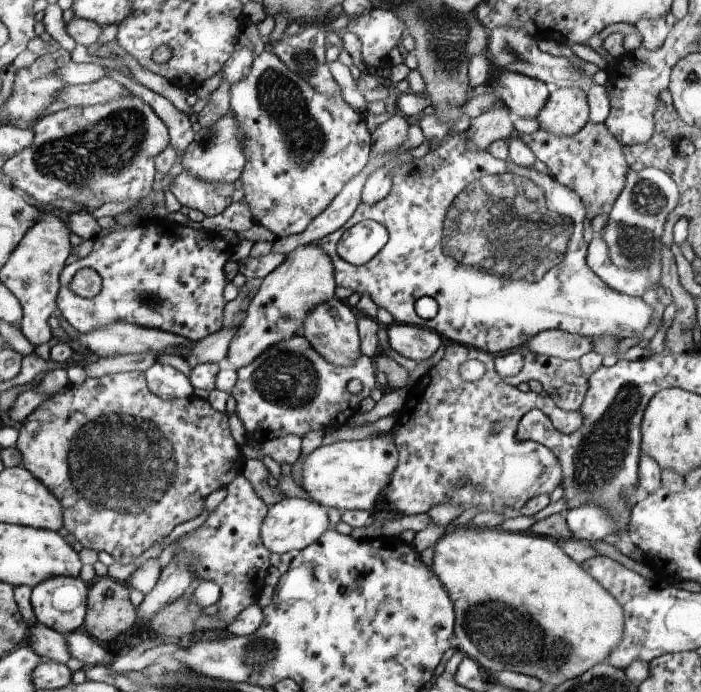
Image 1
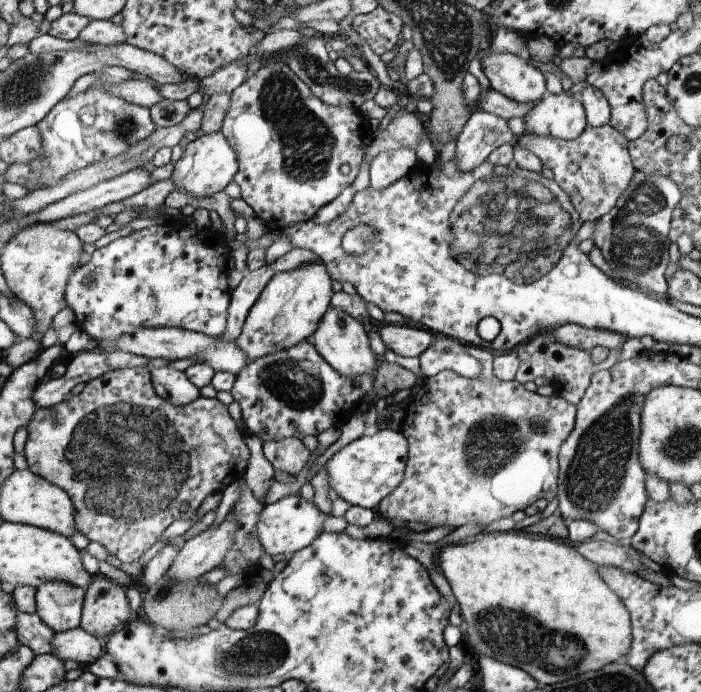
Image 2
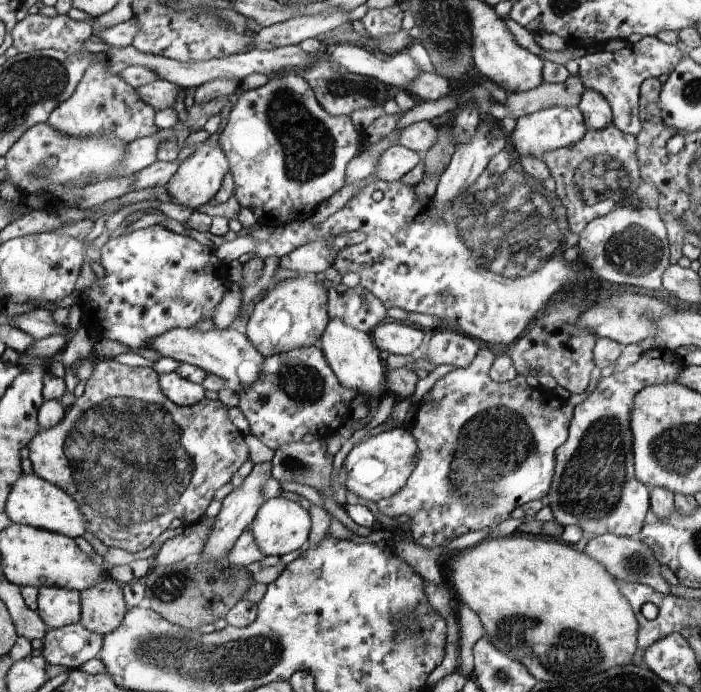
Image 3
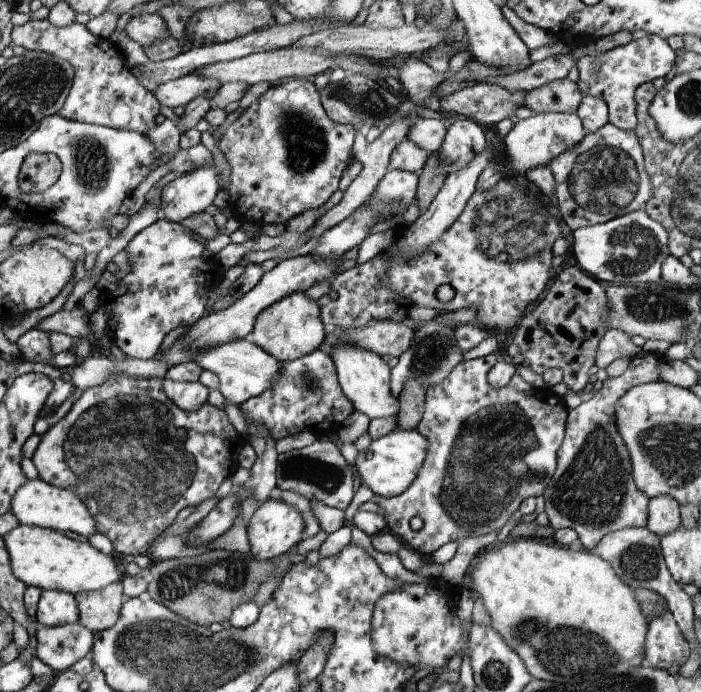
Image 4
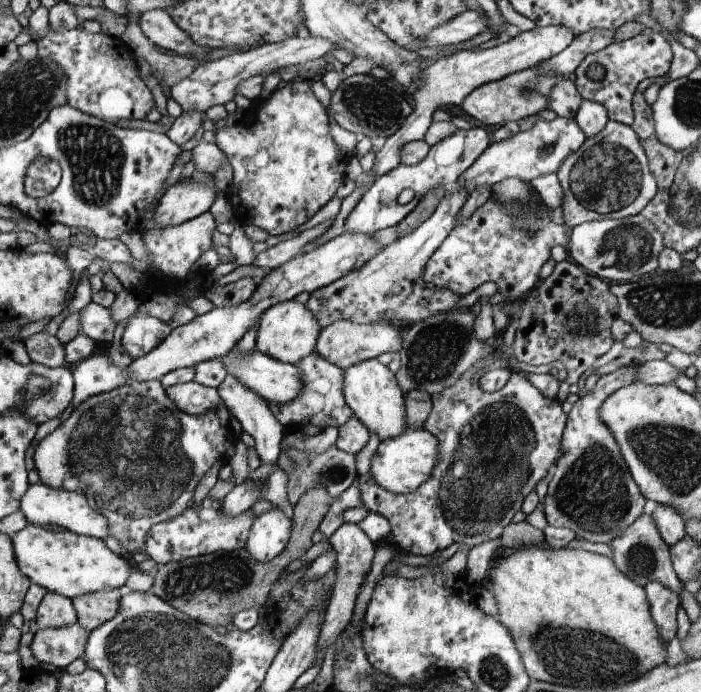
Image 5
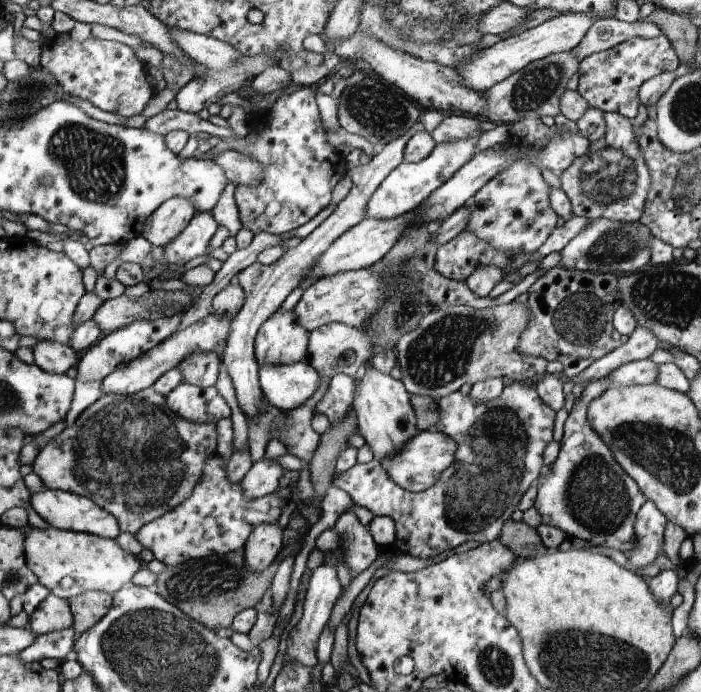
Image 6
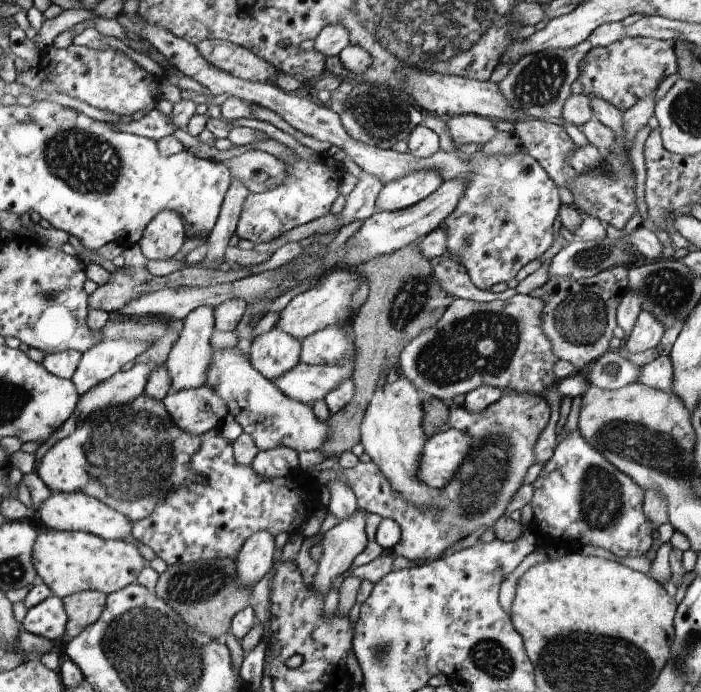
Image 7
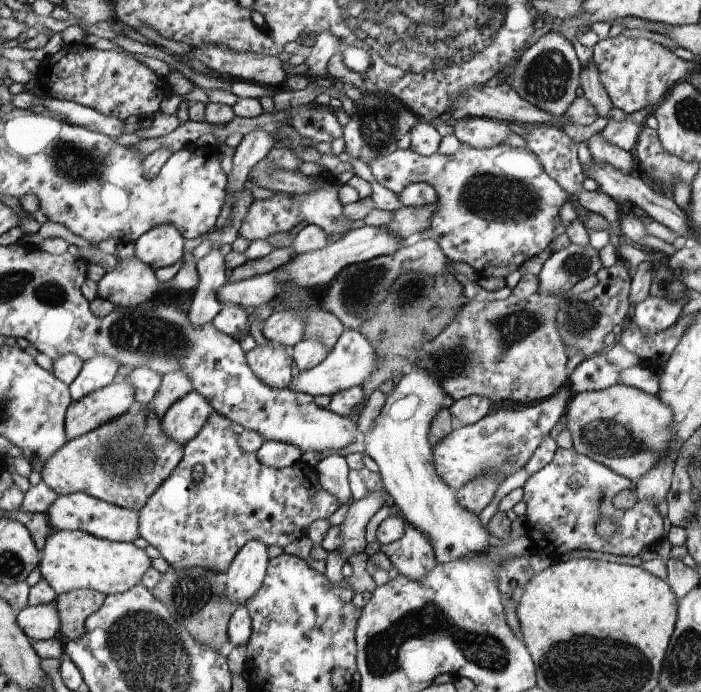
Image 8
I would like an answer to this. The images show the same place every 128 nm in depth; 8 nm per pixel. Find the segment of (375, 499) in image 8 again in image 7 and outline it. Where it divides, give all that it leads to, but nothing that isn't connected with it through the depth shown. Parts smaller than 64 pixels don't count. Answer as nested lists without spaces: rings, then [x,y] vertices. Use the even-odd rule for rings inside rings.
[[[358,508],[351,517],[341,520],[325,532],[324,539],[320,542],[323,554],[319,559],[318,570],[312,584],[312,589],[324,600],[334,579],[344,574],[357,554],[367,547],[367,514],[364,509]]]

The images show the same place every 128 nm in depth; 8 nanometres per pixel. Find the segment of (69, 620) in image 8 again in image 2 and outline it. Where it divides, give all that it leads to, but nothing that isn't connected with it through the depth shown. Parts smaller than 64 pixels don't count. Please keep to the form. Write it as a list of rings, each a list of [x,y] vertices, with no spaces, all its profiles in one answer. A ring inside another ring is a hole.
[[[97,578],[86,589],[79,626],[96,638],[112,635],[131,618],[126,595],[124,586],[109,578]]]

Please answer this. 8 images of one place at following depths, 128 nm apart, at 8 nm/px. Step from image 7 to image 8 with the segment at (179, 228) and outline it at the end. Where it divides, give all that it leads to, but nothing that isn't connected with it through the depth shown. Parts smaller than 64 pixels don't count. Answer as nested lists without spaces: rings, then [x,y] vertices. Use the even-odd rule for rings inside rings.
[[[160,224],[136,240],[135,256],[154,271],[174,266],[185,256],[185,240],[174,224]]]

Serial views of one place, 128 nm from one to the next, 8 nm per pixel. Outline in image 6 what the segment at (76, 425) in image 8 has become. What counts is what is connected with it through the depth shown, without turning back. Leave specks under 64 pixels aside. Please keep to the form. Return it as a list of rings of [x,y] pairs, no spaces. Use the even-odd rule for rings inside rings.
[[[212,312],[185,330],[170,335],[168,339],[158,343],[152,351],[139,356],[132,363],[128,363],[126,366],[122,366],[122,368],[115,368],[106,378],[101,380],[101,391],[106,395],[108,393],[134,395],[142,389],[152,387],[165,372],[178,367],[181,360],[185,359],[186,355],[189,355],[191,352],[215,352],[216,346],[226,342],[229,335],[230,321],[227,318],[226,314],[221,314],[219,317]]]

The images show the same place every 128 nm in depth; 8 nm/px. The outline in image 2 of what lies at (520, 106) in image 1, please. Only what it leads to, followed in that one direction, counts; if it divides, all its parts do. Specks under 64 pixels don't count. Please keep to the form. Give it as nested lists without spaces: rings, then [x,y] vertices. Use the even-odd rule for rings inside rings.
[[[488,52],[481,58],[481,67],[491,90],[518,102],[538,102],[551,88],[545,75],[520,55]]]

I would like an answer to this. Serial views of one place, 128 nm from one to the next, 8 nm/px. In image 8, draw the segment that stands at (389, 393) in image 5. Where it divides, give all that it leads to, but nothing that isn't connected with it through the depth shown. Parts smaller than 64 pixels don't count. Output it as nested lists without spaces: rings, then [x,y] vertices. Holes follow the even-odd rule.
[[[418,366],[408,368],[408,373],[396,380],[393,392],[386,395],[380,414],[367,432],[361,434],[364,453],[376,462],[384,489],[392,496],[396,508],[400,508],[398,515],[430,538],[437,563],[476,556],[489,548],[489,532],[482,527],[479,516],[466,512],[458,504],[456,490],[434,470],[433,447],[429,441],[434,416],[442,408],[450,409],[455,402],[430,372]]]

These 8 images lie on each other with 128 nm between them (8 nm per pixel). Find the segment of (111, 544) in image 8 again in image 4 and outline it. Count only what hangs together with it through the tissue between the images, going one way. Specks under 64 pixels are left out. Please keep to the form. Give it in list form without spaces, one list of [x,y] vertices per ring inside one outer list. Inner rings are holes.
[[[18,525],[2,538],[9,549],[14,574],[28,586],[34,585],[43,590],[56,589],[76,596],[78,593],[102,590],[120,581],[114,553],[102,554],[90,542],[74,540],[63,532]]]

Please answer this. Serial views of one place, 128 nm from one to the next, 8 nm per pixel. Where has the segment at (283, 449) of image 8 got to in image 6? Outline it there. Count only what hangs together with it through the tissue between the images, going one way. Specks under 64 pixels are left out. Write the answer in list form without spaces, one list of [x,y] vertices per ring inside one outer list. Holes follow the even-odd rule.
[[[262,457],[257,460],[241,480],[245,495],[251,499],[266,496],[278,490],[278,480],[282,478],[285,468],[274,459]]]

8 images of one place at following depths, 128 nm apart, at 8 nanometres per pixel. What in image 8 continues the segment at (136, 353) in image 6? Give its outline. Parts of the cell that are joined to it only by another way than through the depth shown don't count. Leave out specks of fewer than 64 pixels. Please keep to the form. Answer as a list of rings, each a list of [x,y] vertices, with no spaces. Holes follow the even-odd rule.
[[[96,354],[94,358],[83,362],[82,369],[70,386],[70,397],[78,401],[92,392],[113,383],[117,371],[122,366],[110,354]]]

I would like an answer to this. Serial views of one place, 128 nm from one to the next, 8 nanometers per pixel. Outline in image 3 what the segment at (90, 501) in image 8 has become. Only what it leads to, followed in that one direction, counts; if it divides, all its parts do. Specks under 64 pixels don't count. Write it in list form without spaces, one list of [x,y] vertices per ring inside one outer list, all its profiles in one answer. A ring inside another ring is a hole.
[[[34,472],[23,474],[14,484],[5,504],[5,513],[12,523],[45,528],[47,531],[59,532],[73,539],[84,536],[88,530],[84,514],[77,501],[57,485],[36,476]]]

